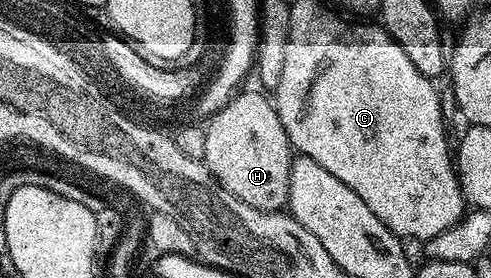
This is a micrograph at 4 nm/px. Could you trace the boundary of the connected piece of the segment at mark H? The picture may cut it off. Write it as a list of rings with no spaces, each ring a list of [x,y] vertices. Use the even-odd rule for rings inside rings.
[[[254,89],[248,90],[247,93],[244,93],[245,91],[236,92],[226,106],[212,114],[205,122],[204,163],[210,169],[210,174],[224,188],[232,191],[232,195],[236,195],[236,199],[244,199],[244,203],[248,203],[260,211],[277,213],[290,200],[288,187],[296,153],[280,123],[273,100],[265,92]]]

